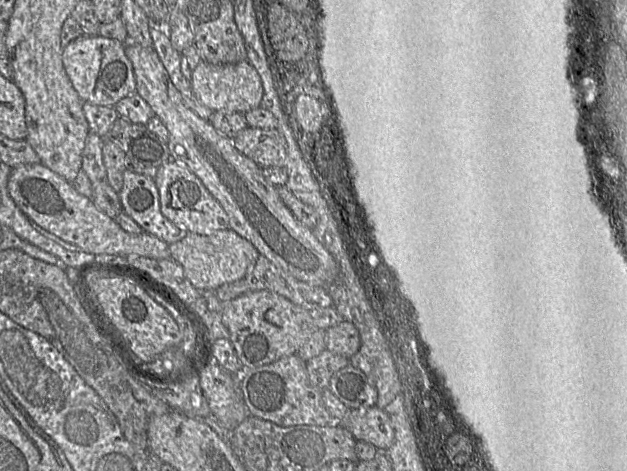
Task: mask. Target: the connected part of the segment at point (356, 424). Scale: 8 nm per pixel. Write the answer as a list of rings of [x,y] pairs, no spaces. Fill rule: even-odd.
[[[375,405],[351,410],[340,422],[355,438],[387,450],[394,441],[395,431],[389,415]]]

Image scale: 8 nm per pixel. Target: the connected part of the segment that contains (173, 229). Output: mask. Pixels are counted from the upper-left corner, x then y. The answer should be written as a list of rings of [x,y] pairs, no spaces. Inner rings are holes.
[[[125,170],[123,174],[123,186],[118,193],[122,209],[143,230],[164,241],[168,245],[180,241],[188,234],[188,231],[168,220],[161,212],[159,190],[154,179],[145,175]]]

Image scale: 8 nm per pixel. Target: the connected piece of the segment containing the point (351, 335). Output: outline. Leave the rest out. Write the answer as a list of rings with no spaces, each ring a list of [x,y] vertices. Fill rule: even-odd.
[[[342,321],[326,329],[325,333],[326,350],[334,354],[350,358],[360,348],[359,331],[351,322]]]

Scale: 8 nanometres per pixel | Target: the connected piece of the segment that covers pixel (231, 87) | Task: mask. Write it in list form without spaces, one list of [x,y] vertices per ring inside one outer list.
[[[201,61],[195,68],[190,82],[193,93],[200,103],[214,112],[226,111],[245,114],[260,108],[263,97],[261,78],[247,61],[230,65],[213,65]]]

